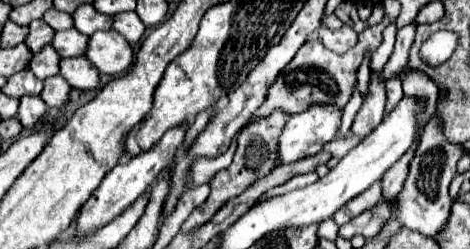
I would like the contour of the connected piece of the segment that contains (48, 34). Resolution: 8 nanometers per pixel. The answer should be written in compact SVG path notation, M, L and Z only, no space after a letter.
M33 20L29 24L29 34L25 38L25 46L29 48L29 52L35 54L35 50L41 50L41 46L51 42L53 34L55 34L55 30L51 26L47 26L43 20Z

